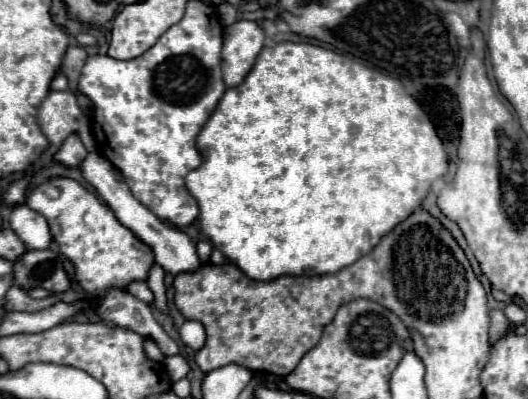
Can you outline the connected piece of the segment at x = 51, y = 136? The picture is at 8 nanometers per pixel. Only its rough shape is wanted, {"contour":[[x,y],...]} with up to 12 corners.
{"contour":[[71,90],[49,92],[39,126],[61,146],[73,132],[97,149],[89,116]]}

